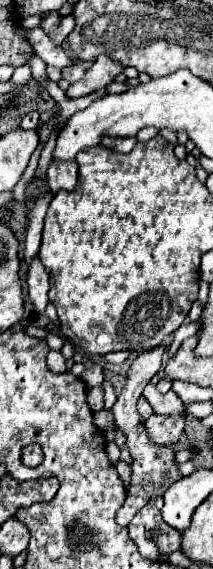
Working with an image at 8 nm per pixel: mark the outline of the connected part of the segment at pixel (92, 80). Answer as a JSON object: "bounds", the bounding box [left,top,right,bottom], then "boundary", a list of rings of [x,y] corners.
{"bounds":[68,56,124,98],"boundary":[[[98,56],[98,60],[92,64],[90,70],[86,70],[84,78],[70,84],[68,88],[68,96],[70,98],[78,98],[78,96],[86,96],[98,88],[106,88],[108,84],[114,82],[114,78],[118,74],[122,74],[124,66],[110,60],[108,56]]]}

